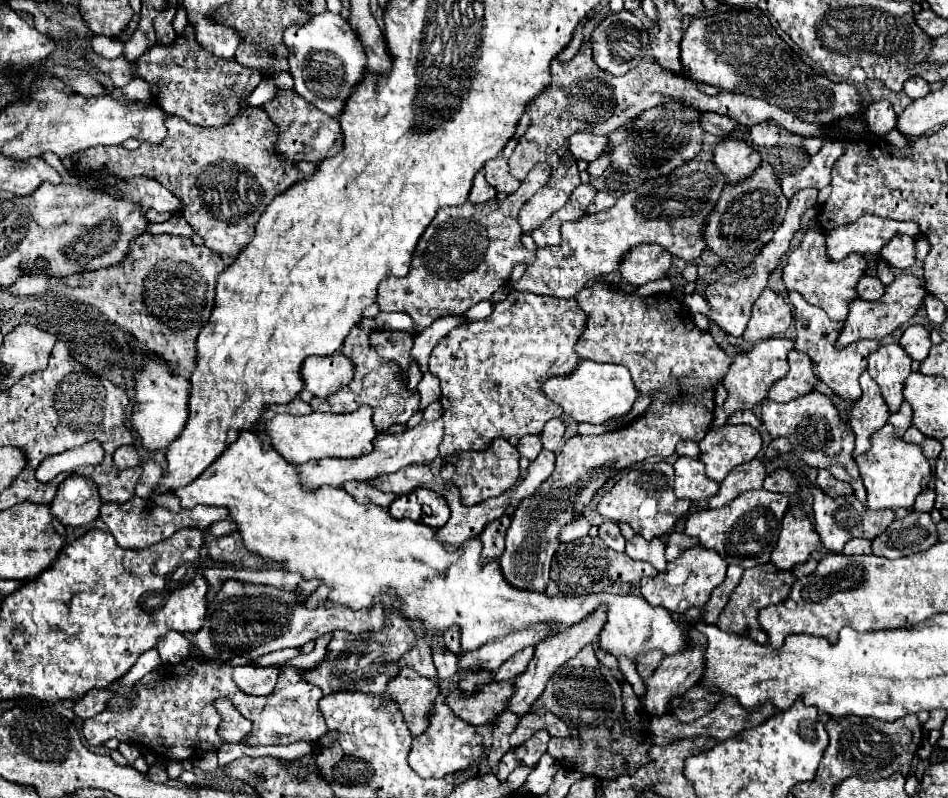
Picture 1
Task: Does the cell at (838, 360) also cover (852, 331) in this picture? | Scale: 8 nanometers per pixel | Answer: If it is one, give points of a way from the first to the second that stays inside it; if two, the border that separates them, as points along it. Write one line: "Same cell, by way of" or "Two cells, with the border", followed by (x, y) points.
Two cells, with the border (843, 322), (841, 332), (834, 344), (837, 349), (844, 349), (847, 345), (862, 341), (863, 339), (870, 339), (881, 343)

